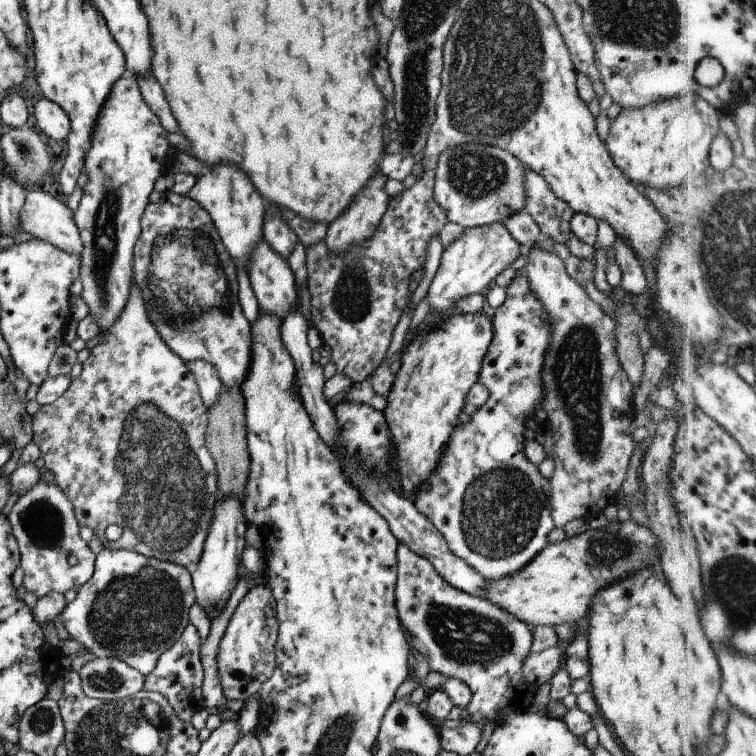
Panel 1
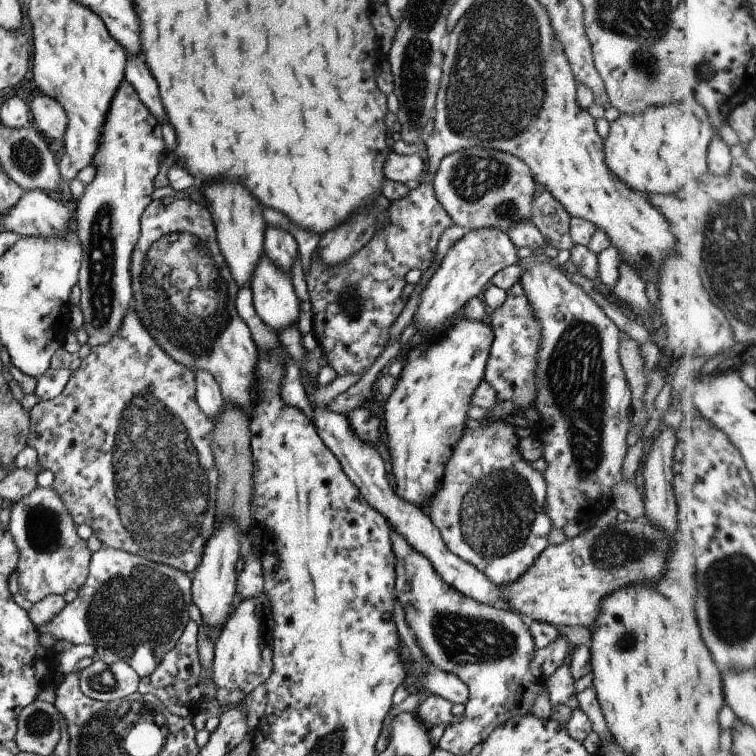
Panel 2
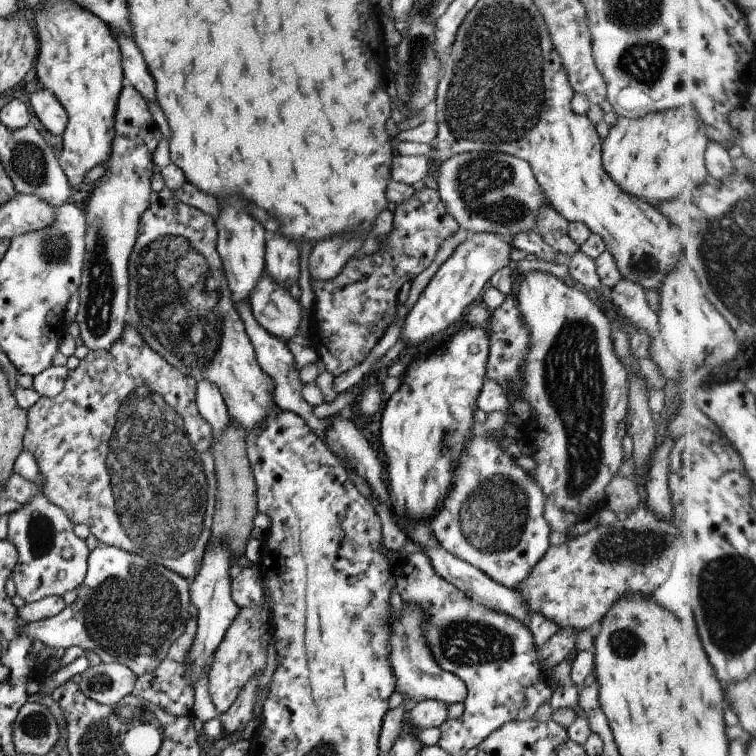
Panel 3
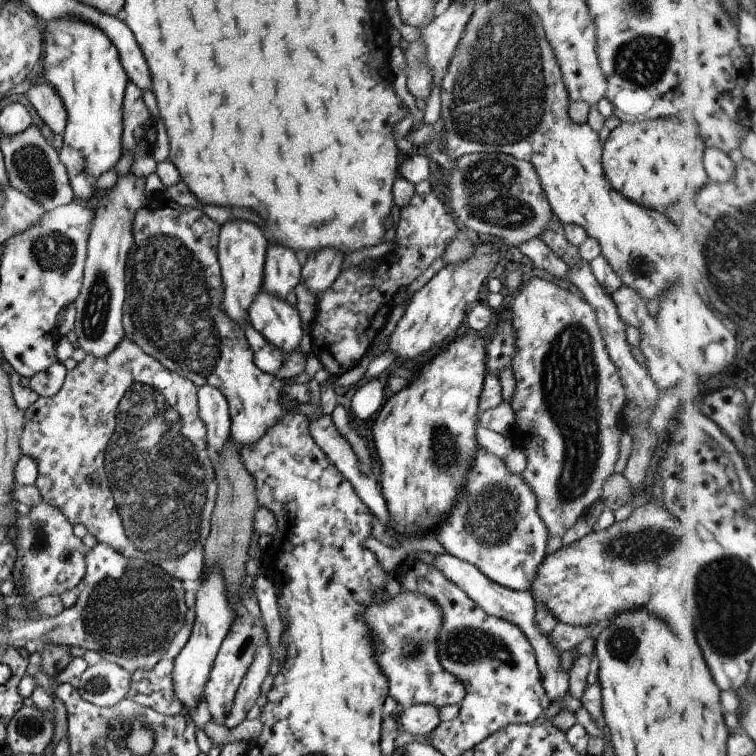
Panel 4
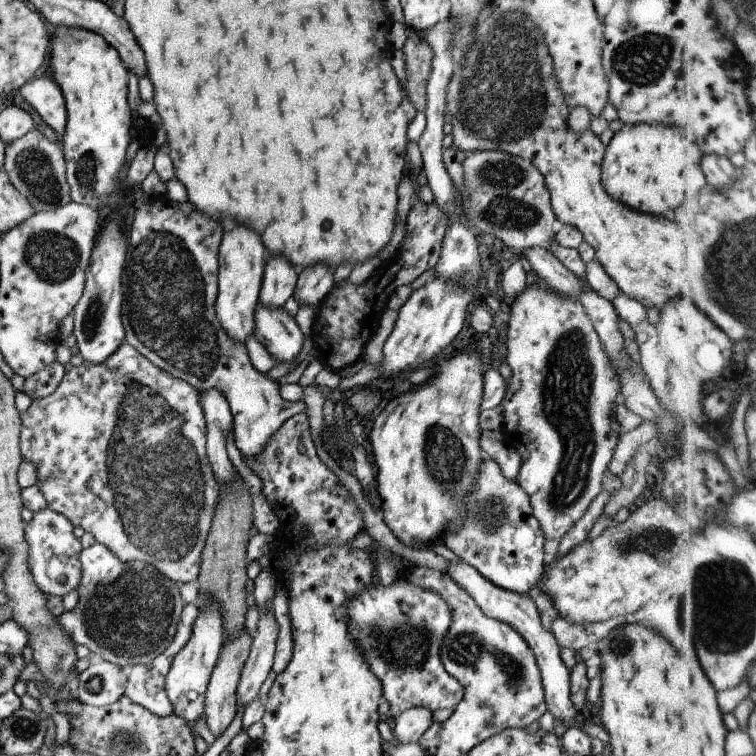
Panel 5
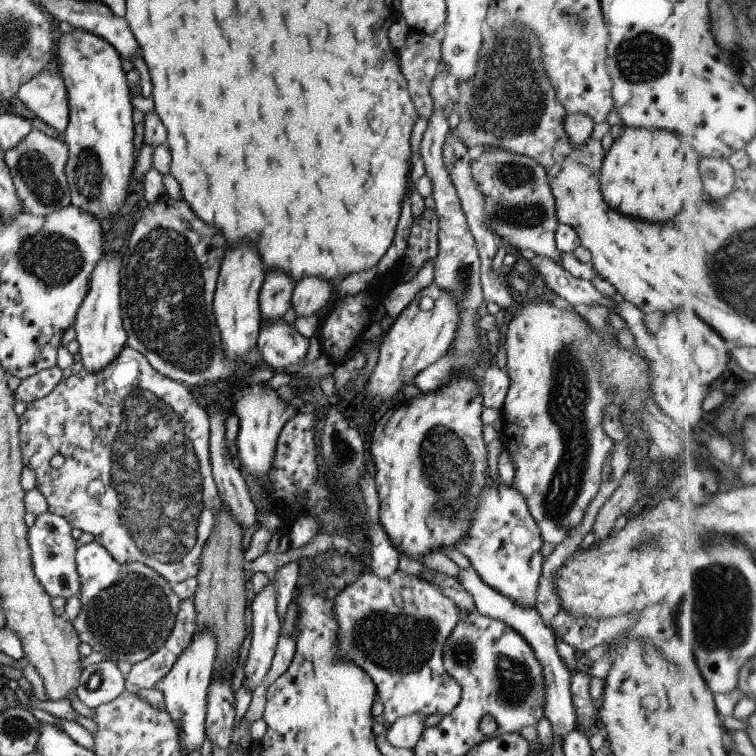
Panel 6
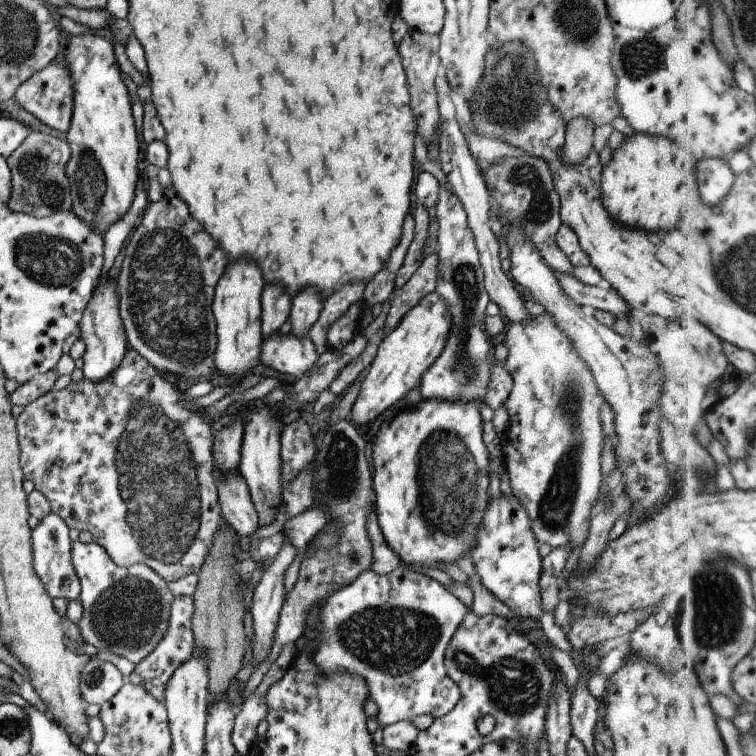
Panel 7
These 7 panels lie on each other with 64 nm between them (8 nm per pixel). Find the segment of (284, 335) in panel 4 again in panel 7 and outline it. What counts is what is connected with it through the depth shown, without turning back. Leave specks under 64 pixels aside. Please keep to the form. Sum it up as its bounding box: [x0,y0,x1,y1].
[260,332,319,380]

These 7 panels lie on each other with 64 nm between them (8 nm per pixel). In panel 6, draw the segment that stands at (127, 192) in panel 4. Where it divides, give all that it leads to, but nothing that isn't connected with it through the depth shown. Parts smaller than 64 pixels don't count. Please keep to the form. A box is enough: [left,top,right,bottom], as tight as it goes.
[75,252,127,373]

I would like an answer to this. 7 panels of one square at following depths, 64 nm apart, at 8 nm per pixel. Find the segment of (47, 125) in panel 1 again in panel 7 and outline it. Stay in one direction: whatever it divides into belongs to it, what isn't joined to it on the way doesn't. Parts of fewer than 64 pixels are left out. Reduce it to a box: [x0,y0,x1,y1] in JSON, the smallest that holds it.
[16,58,74,133]

